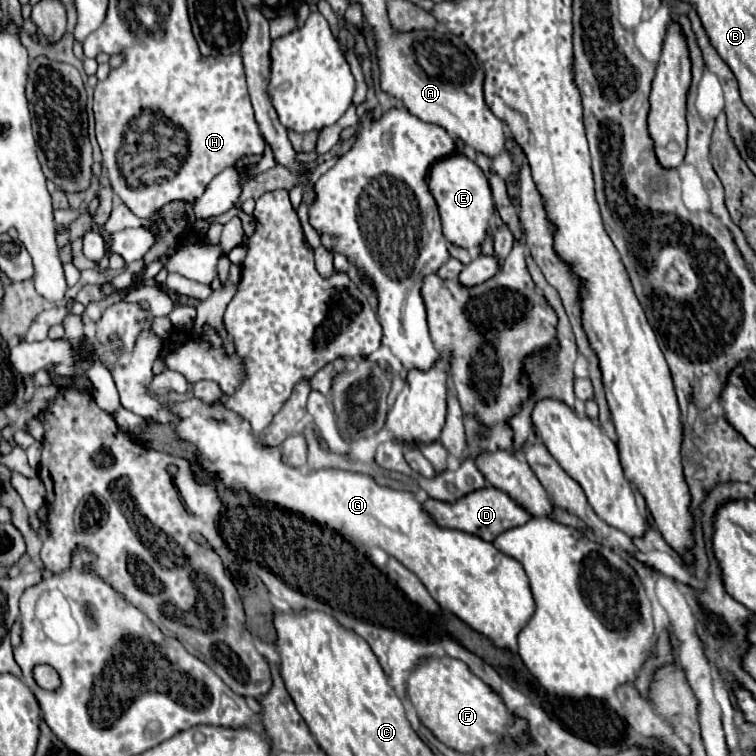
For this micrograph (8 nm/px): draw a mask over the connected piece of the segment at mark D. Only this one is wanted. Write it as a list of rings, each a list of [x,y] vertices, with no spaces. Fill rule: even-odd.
[[[488,485],[484,489],[478,489],[478,491],[472,491],[460,499],[456,499],[454,503],[446,503],[446,501],[440,501],[440,499],[432,499],[428,497],[424,503],[422,503],[424,511],[434,519],[434,523],[438,527],[448,527],[448,529],[460,529],[464,533],[470,533],[470,535],[476,535],[484,541],[494,541],[500,533],[512,529],[512,527],[518,527],[518,525],[524,525],[530,515],[518,507],[506,493],[502,493],[500,489]]]

